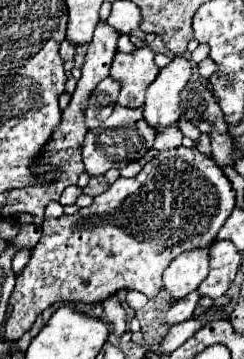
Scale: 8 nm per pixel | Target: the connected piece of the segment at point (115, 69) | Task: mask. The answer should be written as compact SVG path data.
M140 48L132 54L118 52L110 68L110 78L120 84L116 104L126 108L142 106L146 88L154 82L158 72L160 68L154 64L154 52L150 48Z

